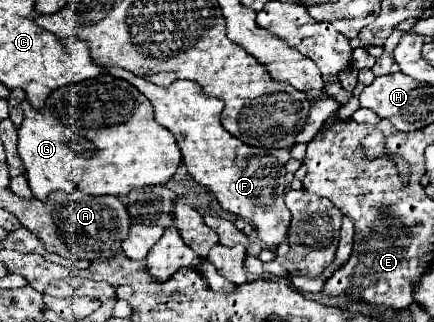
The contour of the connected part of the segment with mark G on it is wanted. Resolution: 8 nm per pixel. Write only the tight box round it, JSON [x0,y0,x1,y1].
[17,72,181,200]

